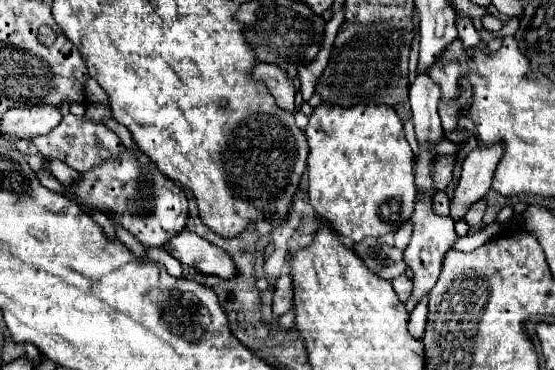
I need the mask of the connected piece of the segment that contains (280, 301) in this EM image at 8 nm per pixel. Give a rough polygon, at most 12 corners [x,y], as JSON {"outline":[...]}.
{"outline":[[285,272],[277,280],[273,314],[293,306],[293,282]]}

